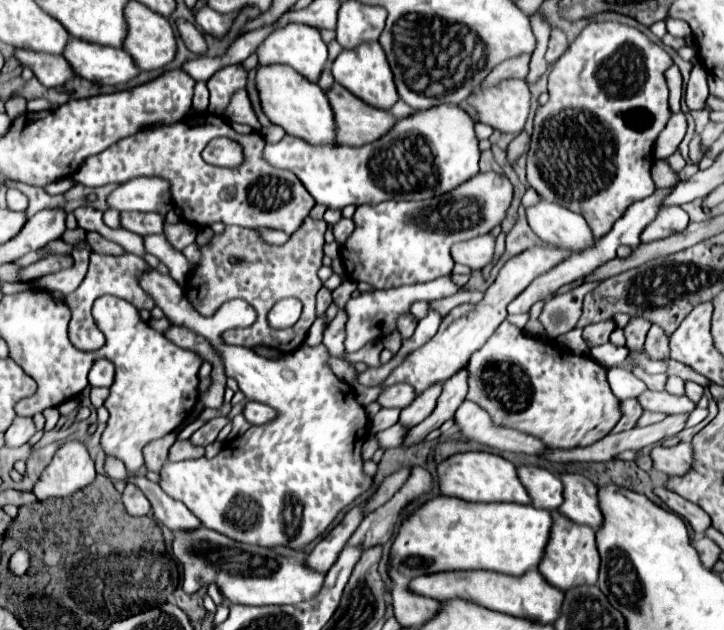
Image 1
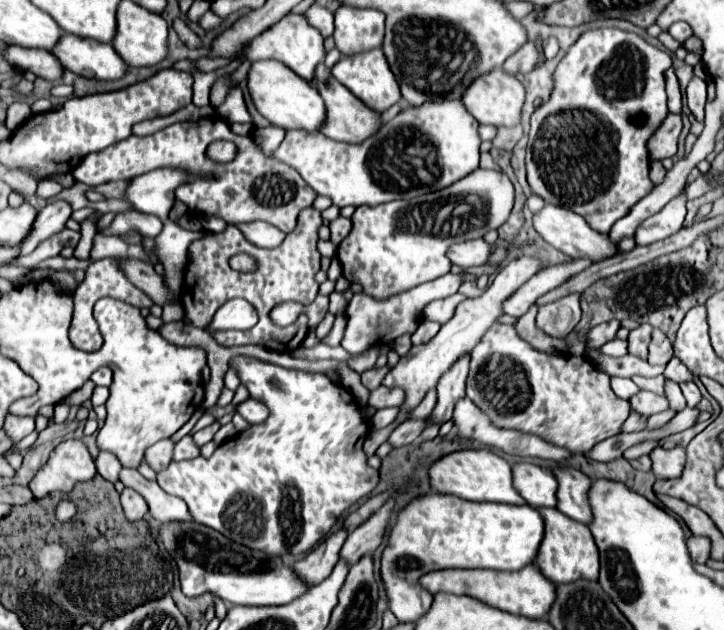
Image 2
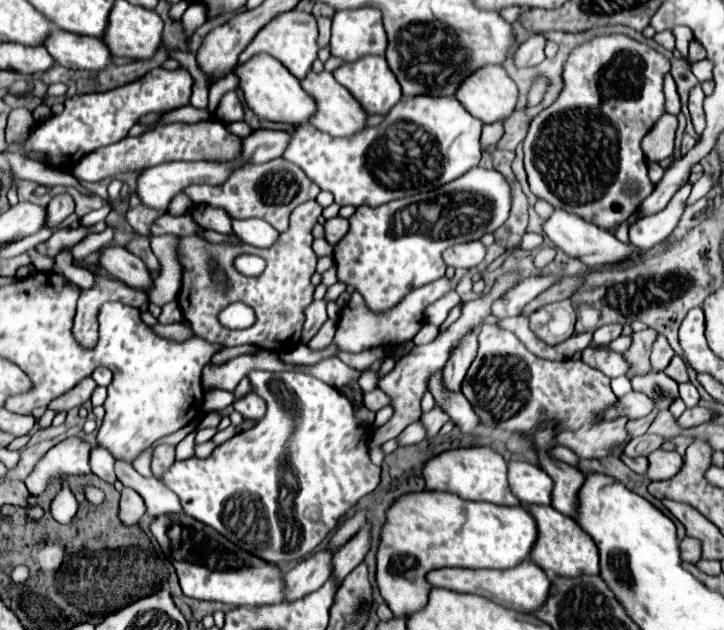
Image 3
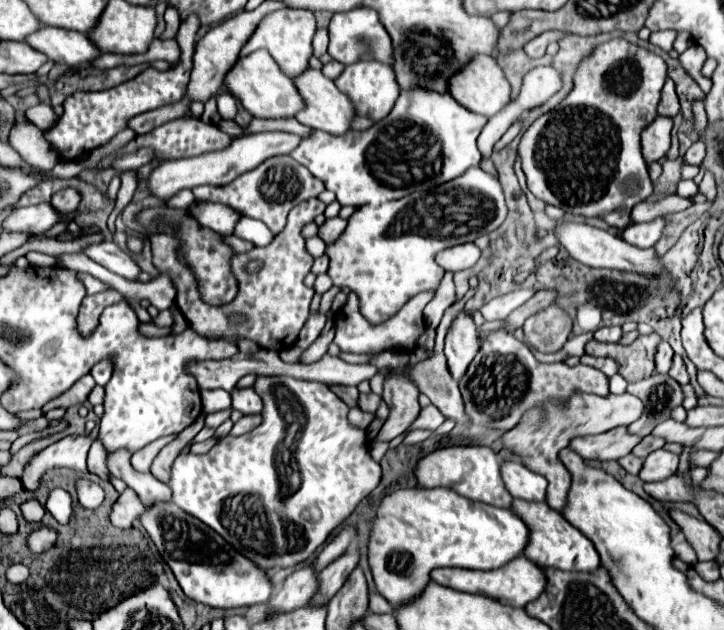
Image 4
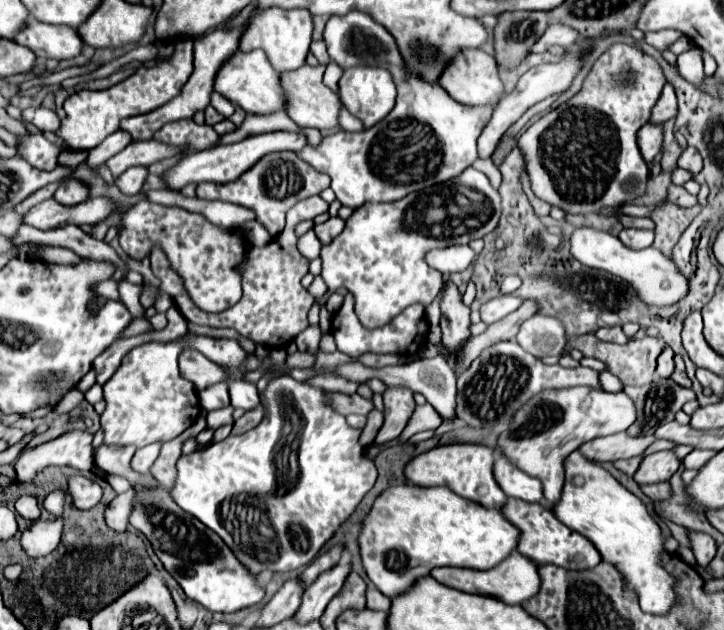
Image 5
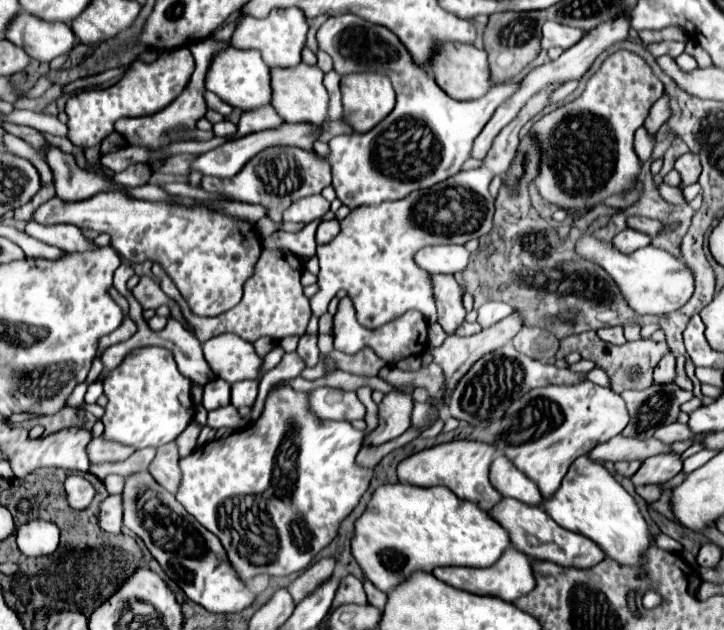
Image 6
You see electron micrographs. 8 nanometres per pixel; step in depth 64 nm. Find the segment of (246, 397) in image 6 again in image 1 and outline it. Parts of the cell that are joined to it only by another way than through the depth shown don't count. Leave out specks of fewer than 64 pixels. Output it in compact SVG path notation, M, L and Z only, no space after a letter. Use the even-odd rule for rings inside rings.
M246 402L244 406L244 418L254 424L254 426L260 426L260 424L268 424L276 418L276 410L266 406L266 404L260 404L260 402Z

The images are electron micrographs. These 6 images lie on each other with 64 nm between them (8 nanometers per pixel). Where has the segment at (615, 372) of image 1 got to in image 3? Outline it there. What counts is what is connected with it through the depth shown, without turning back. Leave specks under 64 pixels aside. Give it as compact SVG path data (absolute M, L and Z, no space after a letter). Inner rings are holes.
M628 376L612 378L612 390L614 390L614 394L616 394L618 398L620 398L620 396L624 396L624 394L628 394L628 392L632 392L632 384L630 384Z

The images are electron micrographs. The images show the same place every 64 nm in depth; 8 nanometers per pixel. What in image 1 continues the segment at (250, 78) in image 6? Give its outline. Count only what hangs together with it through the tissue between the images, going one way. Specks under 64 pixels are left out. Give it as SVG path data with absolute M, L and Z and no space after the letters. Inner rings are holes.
M278 64L278 66L260 66L256 74L256 86L260 90L262 110L272 124L282 126L286 134L298 136L312 146L338 146L332 106L318 84L306 80L294 68Z

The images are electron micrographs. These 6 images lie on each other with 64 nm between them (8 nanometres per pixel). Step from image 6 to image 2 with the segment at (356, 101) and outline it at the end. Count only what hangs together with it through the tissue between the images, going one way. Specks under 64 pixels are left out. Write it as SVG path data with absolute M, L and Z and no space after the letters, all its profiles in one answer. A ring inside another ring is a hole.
M372 48L370 52L360 52L360 54L340 58L332 68L332 76L340 84L344 84L356 98L360 98L368 108L372 108L376 112L388 110L392 104L400 102L400 98L402 98L400 88L396 84L396 78L392 76L392 70L388 68L388 62L386 62L382 48Z

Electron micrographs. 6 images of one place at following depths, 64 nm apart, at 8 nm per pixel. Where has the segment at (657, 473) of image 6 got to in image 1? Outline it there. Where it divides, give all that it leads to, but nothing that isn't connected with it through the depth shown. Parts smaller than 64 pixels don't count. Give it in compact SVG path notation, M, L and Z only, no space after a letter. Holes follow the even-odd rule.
M680 442L678 446L672 448L654 446L650 456L654 460L656 470L664 472L666 476L682 476L692 468L694 448L690 442Z

